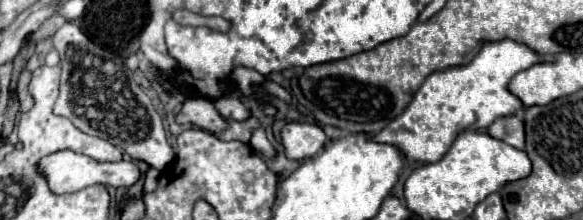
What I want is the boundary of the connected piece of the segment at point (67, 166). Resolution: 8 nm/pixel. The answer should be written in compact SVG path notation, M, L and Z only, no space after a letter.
M59 150L49 156L43 156L37 162L37 172L47 180L47 186L53 194L73 194L93 184L113 186L113 188L129 188L139 178L139 168L131 160L119 160L119 162L99 162L91 156L73 152L73 150Z

